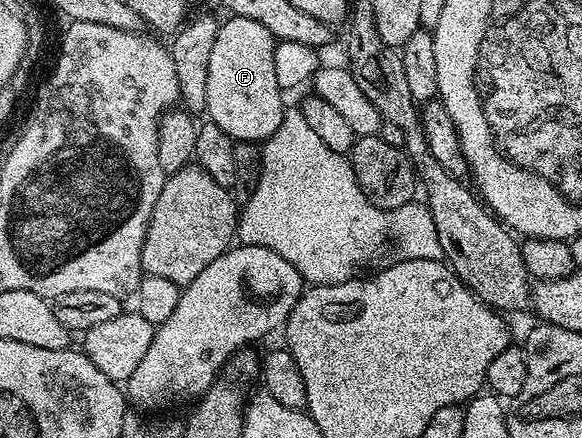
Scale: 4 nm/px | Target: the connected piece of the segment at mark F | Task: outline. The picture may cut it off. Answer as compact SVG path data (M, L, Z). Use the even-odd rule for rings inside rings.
M235 16L219 25L216 43L212 46L208 60L208 82L206 83L205 100L209 121L220 126L234 141L250 143L264 142L275 133L283 121L285 105L282 104L284 90L279 86L274 69L274 52L276 39L268 28L254 20Z

